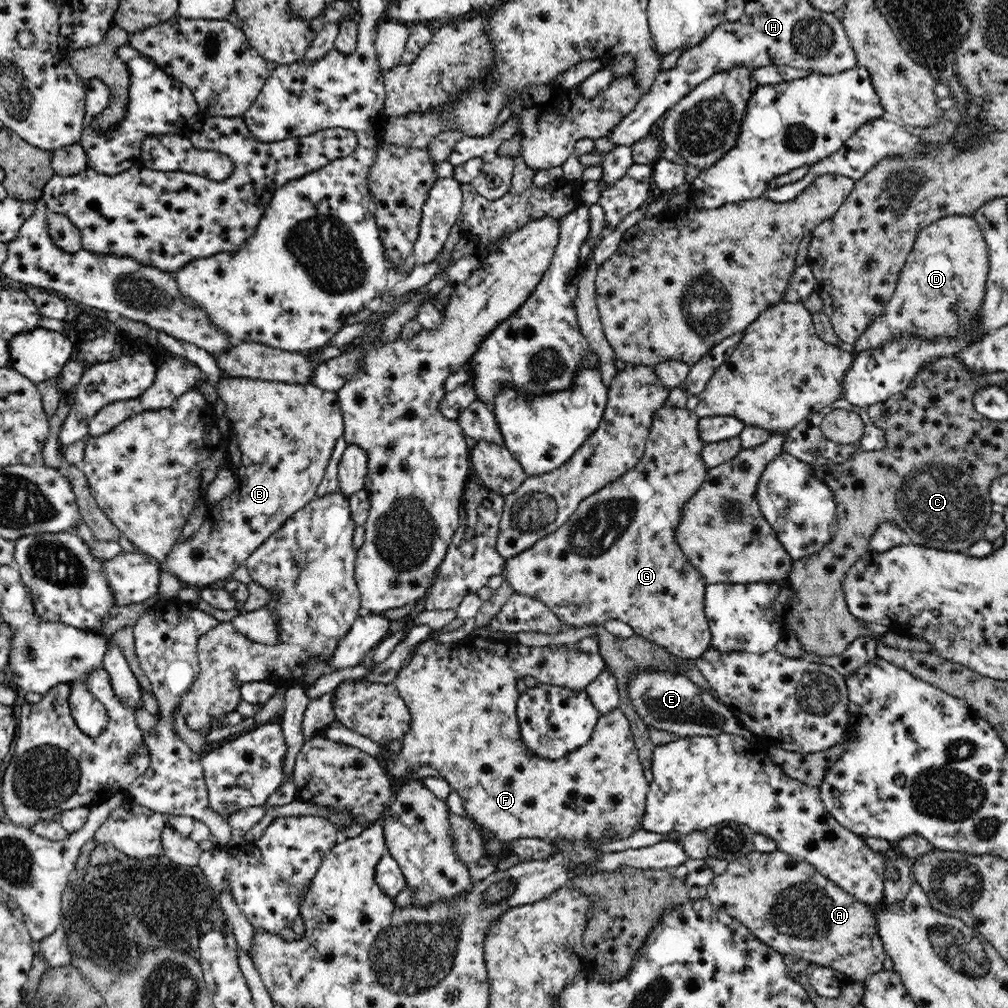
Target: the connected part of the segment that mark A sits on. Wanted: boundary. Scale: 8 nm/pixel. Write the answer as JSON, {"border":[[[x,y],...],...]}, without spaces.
{"border":[[[780,850],[749,852],[730,861],[725,872],[713,878],[707,886],[706,896],[712,905],[740,921],[758,940],[782,955],[796,955],[810,963],[833,968],[858,983],[884,970],[882,962],[886,960],[886,953],[882,939],[878,937],[878,923],[872,907],[846,893],[800,858]]]}

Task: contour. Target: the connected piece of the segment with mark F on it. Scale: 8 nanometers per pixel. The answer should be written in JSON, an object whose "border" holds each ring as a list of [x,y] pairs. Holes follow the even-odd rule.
{"border":[[[469,635],[468,637],[464,638],[464,640],[458,640],[457,642],[453,644],[448,643],[438,643],[436,640],[436,636],[434,638],[429,639],[426,642],[422,642],[422,644],[418,644],[416,646],[416,650],[414,650],[414,653],[412,654],[412,659],[410,660],[409,664],[406,664],[406,666],[402,667],[400,669],[400,672],[397,674],[397,677],[395,678],[395,685],[396,689],[399,691],[400,697],[404,700],[404,703],[406,704],[406,707],[408,707],[408,710],[411,714],[411,721],[410,721],[410,728],[406,731],[406,734],[403,736],[402,741],[402,748],[400,748],[400,751],[398,753],[390,753],[384,757],[380,758],[381,764],[385,767],[387,770],[387,774],[393,778],[398,777],[402,778],[402,776],[408,776],[412,775],[414,770],[416,768],[420,768],[420,766],[432,766],[432,768],[436,768],[438,770],[439,774],[442,775],[442,778],[445,778],[450,785],[452,785],[452,788],[454,791],[456,791],[459,796],[461,797],[463,801],[463,806],[465,808],[465,812],[467,812],[468,819],[472,821],[472,825],[474,825],[474,829],[476,829],[477,832],[481,834],[481,838],[483,838],[484,842],[484,849],[486,849],[486,853],[488,854],[488,857],[496,856],[503,854],[506,852],[505,844],[508,842],[512,842],[512,840],[522,840],[522,838],[540,838],[541,840],[546,840],[549,843],[555,844],[562,842],[562,840],[568,840],[569,842],[599,842],[599,840],[604,840],[604,838],[607,838],[607,840],[612,840],[612,838],[615,838],[615,840],[623,840],[634,834],[637,830],[642,830],[642,819],[644,816],[645,811],[645,802],[647,797],[647,792],[649,791],[649,782],[644,777],[644,767],[641,763],[641,760],[638,756],[638,751],[635,745],[635,738],[633,737],[633,732],[631,731],[631,722],[627,718],[627,716],[620,710],[620,707],[614,708],[614,710],[610,710],[610,712],[606,712],[606,714],[602,714],[600,718],[598,719],[598,722],[595,726],[593,735],[591,736],[591,739],[586,742],[586,744],[583,744],[578,750],[574,750],[574,752],[570,752],[570,754],[563,756],[562,758],[558,760],[548,760],[544,758],[538,758],[533,752],[530,752],[525,746],[524,743],[521,741],[520,738],[520,727],[519,727],[519,720],[517,719],[517,707],[518,707],[518,698],[520,698],[520,694],[518,693],[517,687],[516,687],[516,680],[520,677],[525,676],[533,676],[535,680],[538,683],[544,683],[544,684],[550,684],[554,686],[559,686],[560,688],[568,688],[573,689],[574,691],[582,691],[585,690],[591,682],[594,682],[596,680],[596,677],[604,670],[606,664],[605,660],[601,657],[599,654],[586,654],[585,652],[580,652],[577,650],[577,648],[571,648],[570,644],[562,644],[562,648],[556,648],[556,650],[553,650],[551,646],[545,646],[545,647],[526,647],[524,645],[521,645],[520,642],[517,640],[493,640],[488,638],[479,638],[476,636]],[[480,827],[486,828],[486,830],[489,830],[489,832],[494,835],[492,839],[486,839],[483,836],[483,831],[480,830]]]}

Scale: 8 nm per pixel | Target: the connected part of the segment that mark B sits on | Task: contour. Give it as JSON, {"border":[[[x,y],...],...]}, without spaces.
{"border":[[[226,376],[220,382],[212,385],[216,390],[217,398],[224,401],[225,410],[223,414],[228,419],[228,424],[233,425],[232,430],[237,434],[237,442],[241,448],[242,466],[238,468],[236,472],[236,482],[238,486],[234,486],[232,494],[228,498],[222,498],[220,502],[216,502],[214,506],[207,507],[207,513],[205,514],[204,521],[199,528],[199,531],[192,535],[190,540],[182,541],[178,540],[172,550],[168,552],[166,561],[161,563],[161,569],[170,572],[176,576],[186,585],[192,585],[192,588],[201,589],[206,586],[212,586],[213,583],[217,583],[219,580],[228,579],[240,566],[245,564],[246,560],[252,556],[254,549],[257,549],[277,528],[280,528],[282,524],[290,518],[297,510],[305,507],[311,499],[316,497],[318,486],[322,482],[325,475],[326,467],[328,466],[330,457],[332,456],[336,441],[344,432],[344,417],[342,416],[342,407],[340,407],[340,401],[338,401],[338,393],[328,392],[314,386],[312,383],[286,383],[282,381],[268,381],[266,379],[253,379],[246,377],[232,377]]]}

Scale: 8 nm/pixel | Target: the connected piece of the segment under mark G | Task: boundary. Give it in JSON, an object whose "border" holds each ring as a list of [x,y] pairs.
{"border":[[[666,402],[655,410],[651,418],[651,425],[647,441],[645,442],[645,451],[642,458],[638,461],[633,469],[625,472],[616,480],[610,481],[604,488],[598,490],[594,494],[587,496],[570,516],[568,520],[559,526],[553,533],[542,537],[535,542],[530,548],[524,550],[514,556],[512,559],[506,559],[506,570],[503,577],[506,582],[514,589],[514,593],[528,596],[540,600],[546,604],[555,616],[563,623],[564,628],[581,628],[584,626],[600,626],[605,625],[610,620],[618,620],[628,624],[634,633],[651,640],[654,644],[663,646],[670,654],[682,659],[695,659],[702,656],[711,644],[711,633],[709,630],[709,621],[705,616],[705,600],[706,600],[706,580],[696,571],[694,567],[688,565],[686,557],[682,549],[675,543],[675,528],[678,526],[682,516],[683,504],[700,488],[702,481],[706,478],[708,467],[702,460],[701,448],[705,442],[699,437],[698,430],[699,416],[695,411],[689,409],[678,408]]]}

